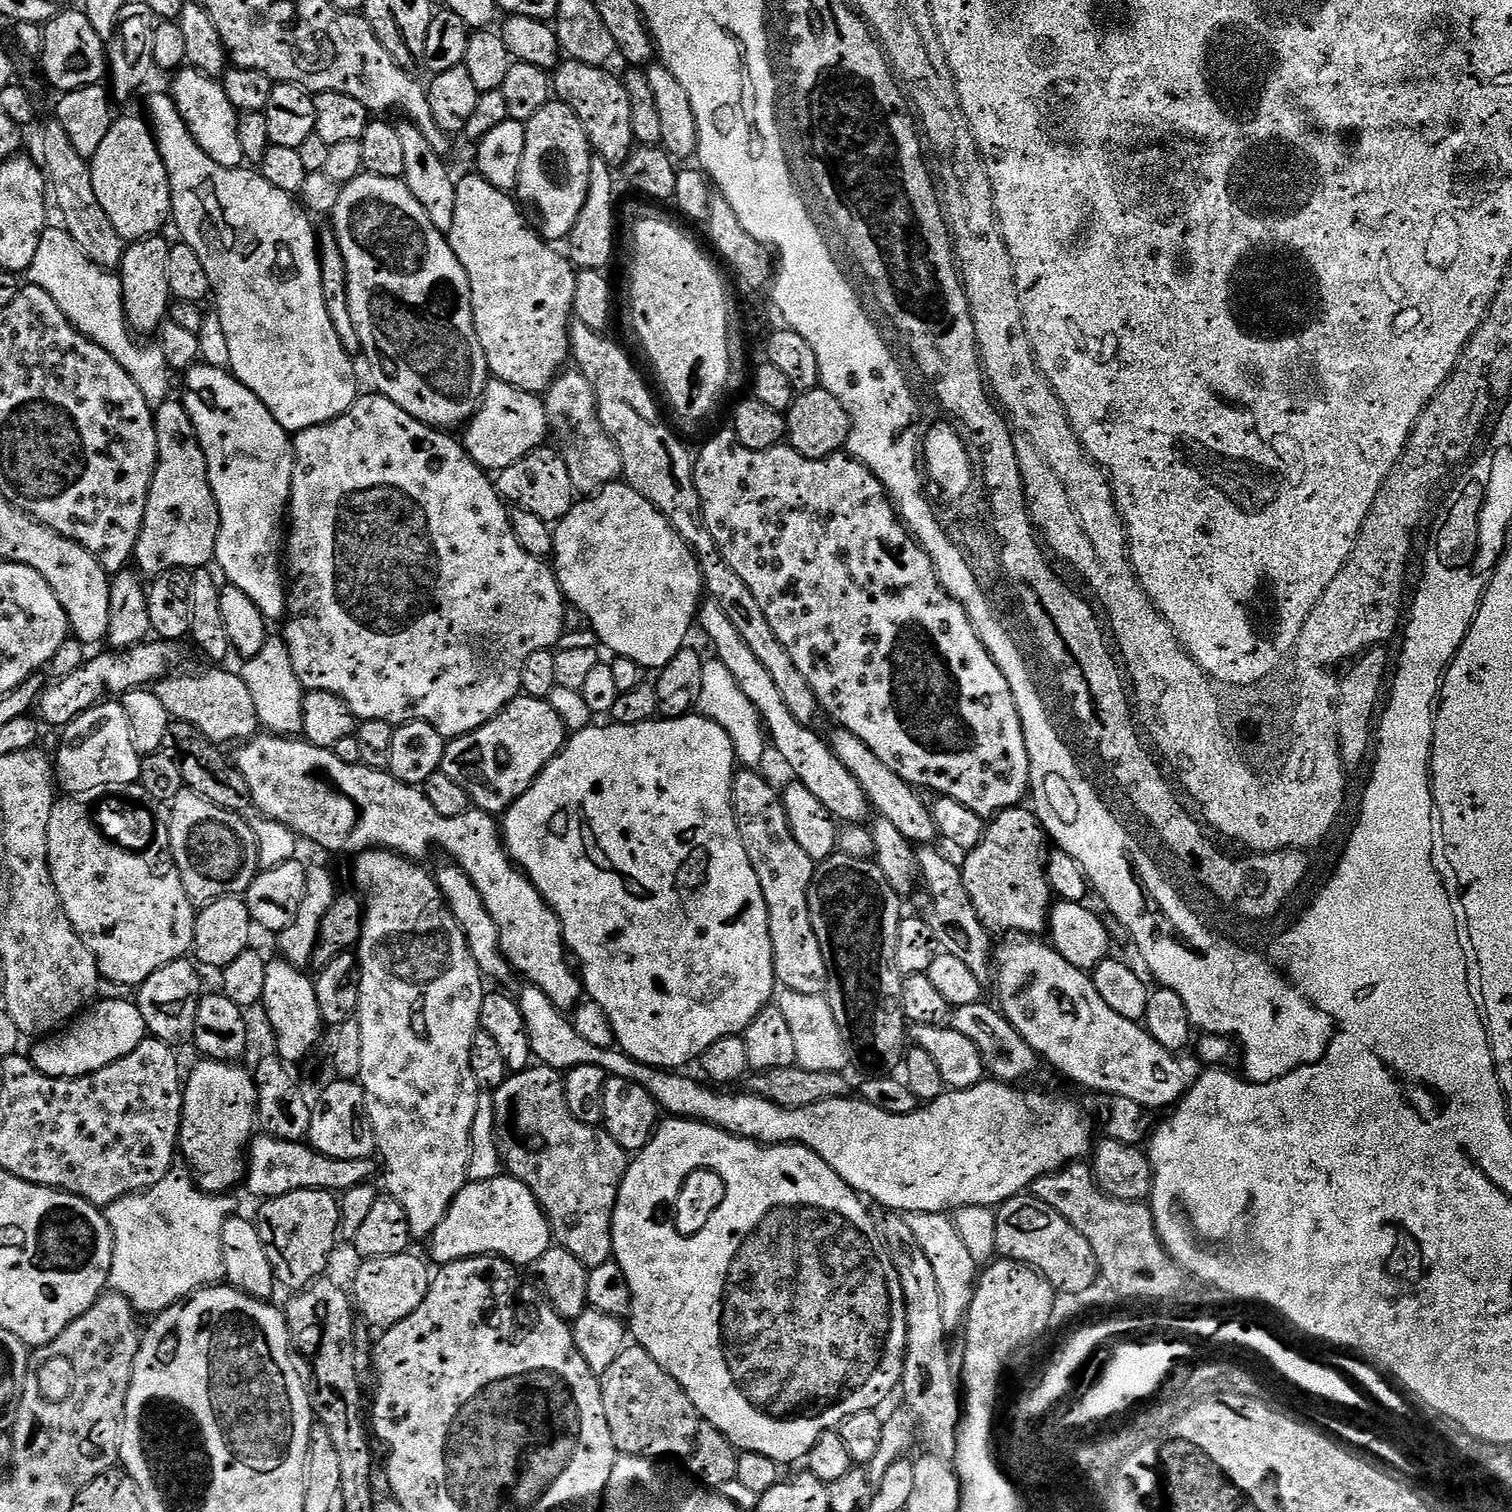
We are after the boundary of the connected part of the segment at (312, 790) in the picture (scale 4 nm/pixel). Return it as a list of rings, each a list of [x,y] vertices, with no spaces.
[[[257,734],[251,740],[241,743],[235,749],[234,763],[236,769],[242,774],[242,778],[246,778],[246,786],[250,786],[250,794],[252,795],[252,808],[260,812],[266,818],[270,818],[274,822],[282,822],[282,826],[289,828],[291,832],[296,833],[297,837],[309,840],[312,844],[317,844],[320,848],[325,848],[328,852],[352,852],[351,854],[359,854],[367,850],[384,849],[393,852],[399,852],[409,858],[420,858],[416,856],[424,856],[428,852],[428,844],[433,844],[436,848],[441,848],[445,852],[445,857],[450,858],[451,863],[457,864],[465,874],[470,878],[470,882],[474,882],[474,886],[478,889],[478,894],[482,894],[482,902],[486,902],[486,910],[490,910],[490,918],[494,918],[494,926],[498,926],[498,934],[500,935],[500,949],[502,954],[508,960],[508,965],[512,968],[513,973],[520,972],[525,977],[527,983],[538,986],[538,990],[542,990],[542,994],[546,994],[546,998],[550,998],[550,1002],[554,1002],[554,1006],[561,1010],[572,1010],[581,1003],[582,1000],[582,981],[578,975],[577,969],[574,967],[573,961],[570,959],[570,953],[564,946],[564,931],[560,925],[560,919],[554,914],[554,910],[542,898],[542,894],[530,882],[530,878],[525,872],[521,872],[515,864],[512,863],[511,856],[508,855],[507,848],[504,847],[502,839],[502,828],[499,823],[496,824],[491,815],[487,812],[479,810],[469,810],[458,814],[457,816],[443,816],[438,814],[438,810],[434,810],[434,806],[430,806],[430,798],[426,798],[426,794],[419,787],[411,784],[403,784],[398,778],[394,778],[392,773],[382,768],[368,768],[364,764],[347,764],[342,762],[342,758],[338,758],[332,753],[331,748],[315,748],[314,745],[308,743],[303,738],[289,738],[287,736],[274,736],[271,734]]]

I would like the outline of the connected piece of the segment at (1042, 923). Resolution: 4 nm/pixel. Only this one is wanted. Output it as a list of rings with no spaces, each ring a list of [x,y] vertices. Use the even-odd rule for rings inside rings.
[[[1017,806],[997,812],[991,817],[985,827],[984,840],[978,842],[962,860],[964,885],[966,894],[974,902],[974,910],[984,923],[989,933],[1006,932],[1004,934],[1023,934],[1029,937],[1039,937],[1049,927],[1049,913],[1054,905],[1054,893],[1048,881],[1048,866],[1046,863],[1046,832],[1036,817],[1035,811],[1028,806]]]

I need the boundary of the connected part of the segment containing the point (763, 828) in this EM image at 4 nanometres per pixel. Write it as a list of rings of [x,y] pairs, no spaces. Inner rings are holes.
[[[740,770],[732,781],[732,805],[736,815],[738,834],[742,838],[742,846],[746,846],[746,854],[750,854],[750,862],[754,866],[754,874],[758,874],[758,882],[762,882],[762,896],[766,898],[766,908],[770,914],[770,936],[774,946],[774,964],[777,981],[787,991],[798,994],[814,994],[823,996],[828,988],[828,960],[824,957],[824,948],[820,945],[820,936],[816,933],[816,924],[812,921],[812,904],[808,901],[808,891],[813,891],[816,879],[817,861],[802,850],[794,838],[794,830],[790,830],[790,822],[786,818],[783,795],[756,770]]]

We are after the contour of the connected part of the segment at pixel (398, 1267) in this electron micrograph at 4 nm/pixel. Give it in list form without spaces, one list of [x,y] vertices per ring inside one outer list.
[[[407,1251],[402,1254],[390,1254],[390,1258],[359,1261],[360,1269],[352,1280],[350,1292],[359,1313],[361,1310],[370,1323],[377,1324],[377,1329],[391,1328],[393,1324],[410,1318],[410,1314],[414,1314],[418,1306],[422,1306],[422,1298],[426,1298],[428,1288],[432,1284],[432,1276],[427,1266],[412,1255],[411,1251]]]

